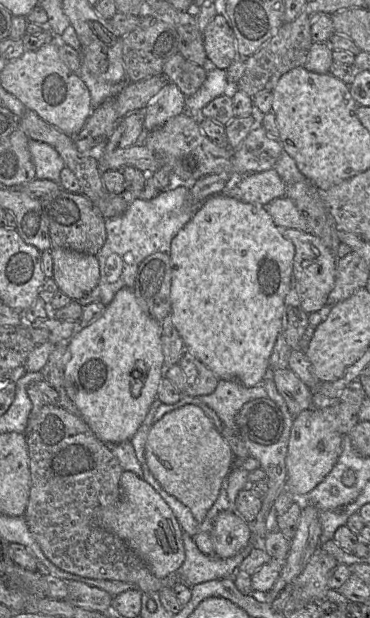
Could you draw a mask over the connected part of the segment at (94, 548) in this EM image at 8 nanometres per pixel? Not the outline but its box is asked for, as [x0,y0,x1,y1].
[23,404,180,593]

